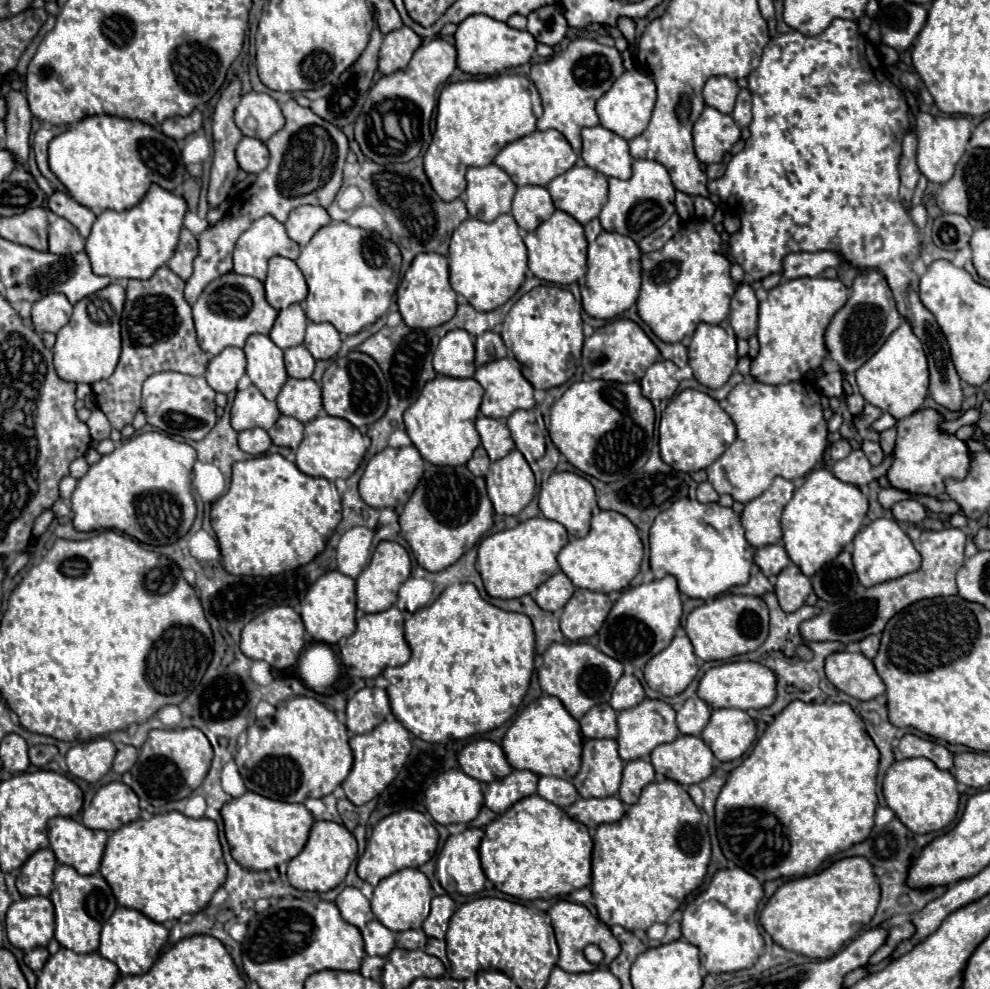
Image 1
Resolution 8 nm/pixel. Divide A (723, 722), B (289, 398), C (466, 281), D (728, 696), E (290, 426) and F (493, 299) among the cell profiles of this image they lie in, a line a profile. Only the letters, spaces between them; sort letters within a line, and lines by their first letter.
A
B
C F
D
E

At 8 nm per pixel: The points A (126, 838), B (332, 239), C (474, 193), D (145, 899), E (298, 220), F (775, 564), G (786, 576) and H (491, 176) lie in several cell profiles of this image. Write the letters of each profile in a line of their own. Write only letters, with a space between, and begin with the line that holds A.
A D
B
C H
E
F
G

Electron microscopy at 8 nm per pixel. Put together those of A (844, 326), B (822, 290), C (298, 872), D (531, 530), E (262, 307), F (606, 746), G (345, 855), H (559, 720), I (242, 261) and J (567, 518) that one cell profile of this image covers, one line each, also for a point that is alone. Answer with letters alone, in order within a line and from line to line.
A
B
C G
D
E
F
H
I
J

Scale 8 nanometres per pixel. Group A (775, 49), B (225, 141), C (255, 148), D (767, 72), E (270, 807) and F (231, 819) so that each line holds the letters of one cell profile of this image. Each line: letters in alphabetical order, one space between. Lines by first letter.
A D
B
C
E F

